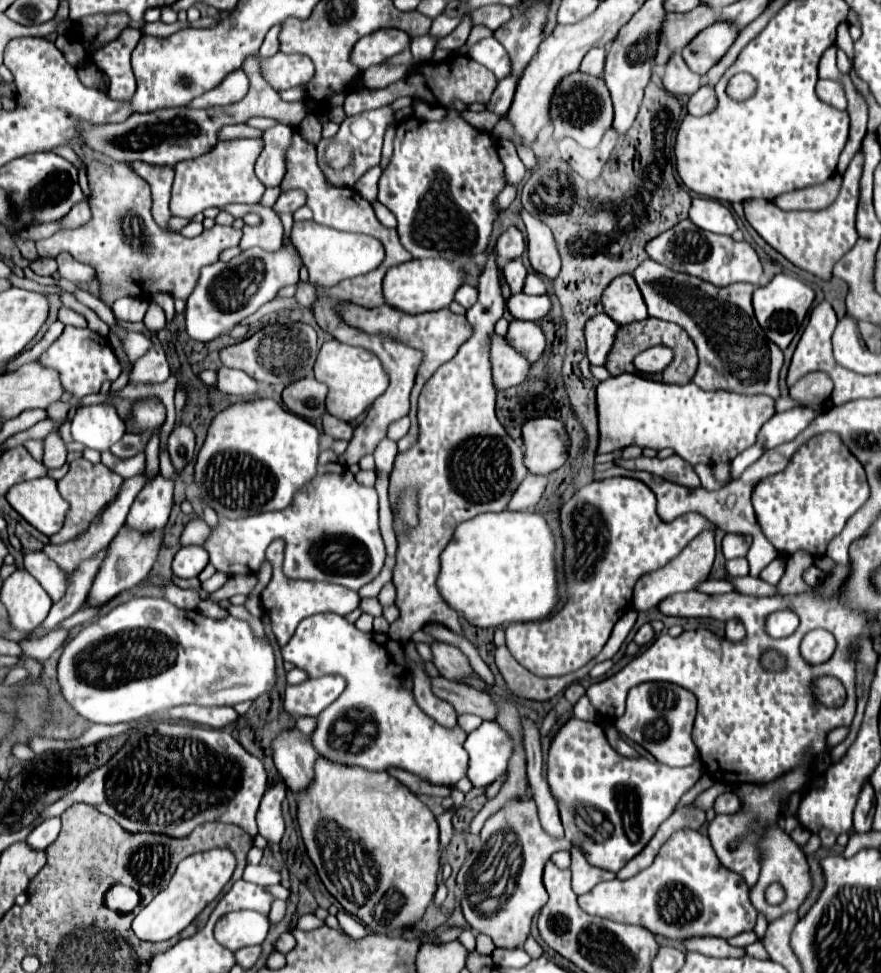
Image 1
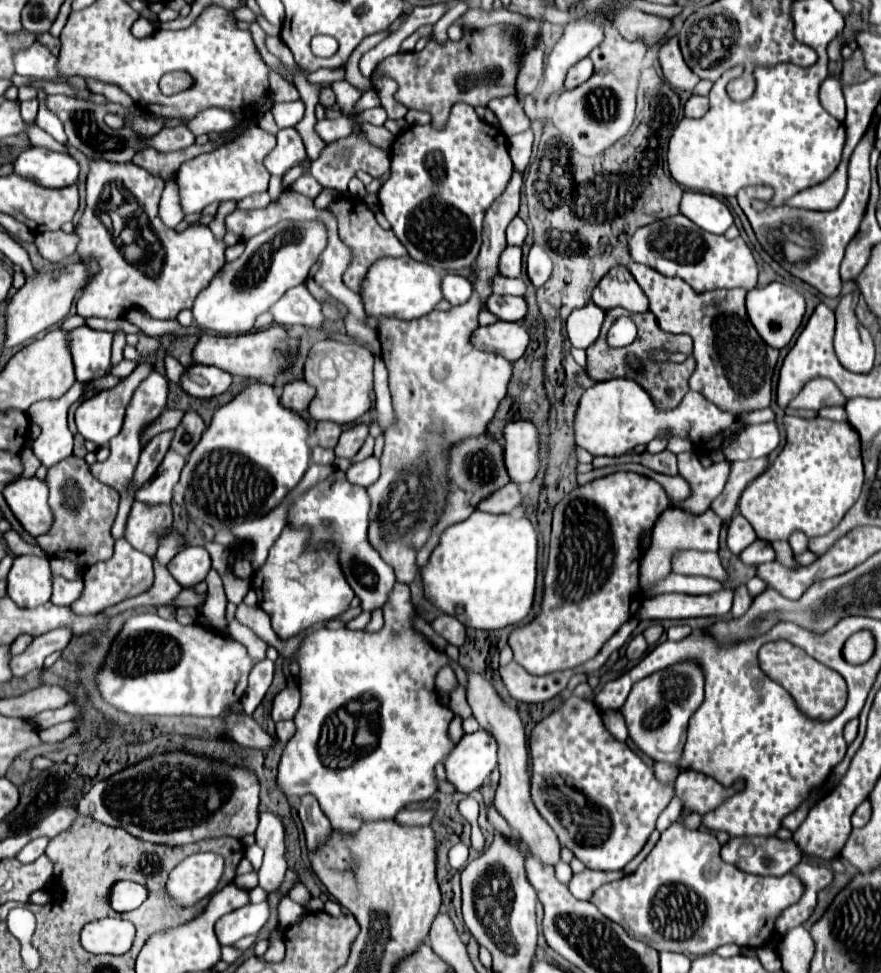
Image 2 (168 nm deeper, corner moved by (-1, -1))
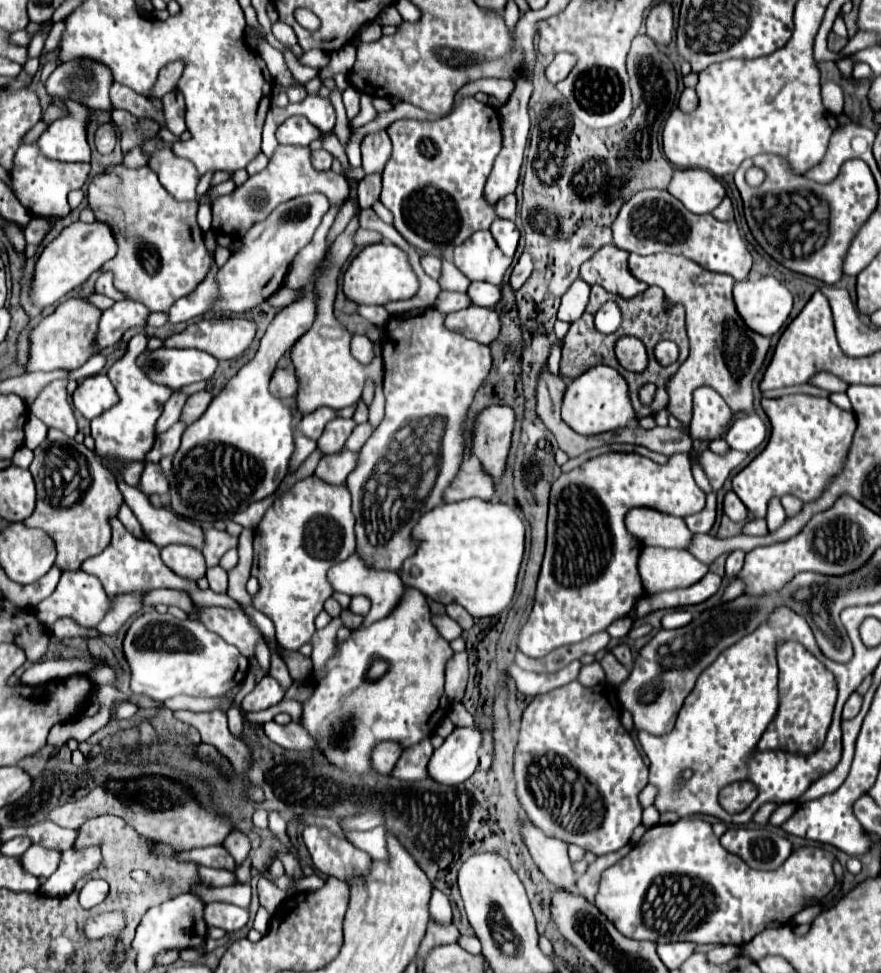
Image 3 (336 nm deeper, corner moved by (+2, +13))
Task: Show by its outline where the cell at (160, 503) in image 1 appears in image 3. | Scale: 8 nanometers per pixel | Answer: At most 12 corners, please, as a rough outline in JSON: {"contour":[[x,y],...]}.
{"contour":[[185,424],[155,438],[145,462],[159,462],[179,450]]}

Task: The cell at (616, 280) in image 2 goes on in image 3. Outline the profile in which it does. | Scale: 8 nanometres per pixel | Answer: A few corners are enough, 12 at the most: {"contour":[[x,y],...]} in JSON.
{"contour":[[609,244],[581,266],[587,284],[633,298],[647,290]]}

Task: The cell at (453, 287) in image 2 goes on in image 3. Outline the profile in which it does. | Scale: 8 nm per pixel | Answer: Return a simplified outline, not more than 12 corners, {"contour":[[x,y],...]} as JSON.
{"contour":[[427,254],[421,266],[431,278],[441,278],[441,258]]}

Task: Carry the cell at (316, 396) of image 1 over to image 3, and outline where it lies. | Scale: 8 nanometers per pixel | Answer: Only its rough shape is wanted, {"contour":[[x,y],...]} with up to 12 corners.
{"contour":[[277,368],[271,390],[277,398],[297,394],[297,376],[293,370]]}

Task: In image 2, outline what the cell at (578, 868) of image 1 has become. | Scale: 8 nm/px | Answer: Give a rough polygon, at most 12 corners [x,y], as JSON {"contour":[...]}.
{"contour":[[584,870],[570,882],[570,892],[578,900],[590,900],[592,894],[624,872]]}

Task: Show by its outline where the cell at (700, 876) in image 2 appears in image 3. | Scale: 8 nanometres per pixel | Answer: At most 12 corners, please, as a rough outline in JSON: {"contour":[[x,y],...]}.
{"contour":[[709,822],[649,828],[595,906],[627,938],[743,946],[835,886],[755,870]]}

